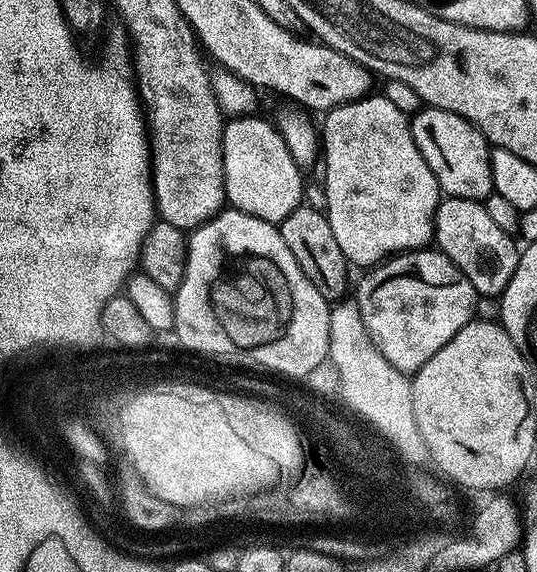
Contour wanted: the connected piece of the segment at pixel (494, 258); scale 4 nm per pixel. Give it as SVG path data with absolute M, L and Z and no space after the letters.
M442 197L433 217L433 237L436 249L445 254L471 280L478 295L496 298L507 288L517 267L519 246L513 243L514 235L499 228L487 212L484 201L463 200L462 198Z

